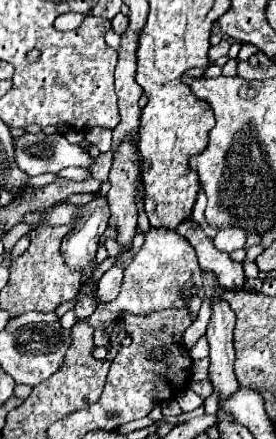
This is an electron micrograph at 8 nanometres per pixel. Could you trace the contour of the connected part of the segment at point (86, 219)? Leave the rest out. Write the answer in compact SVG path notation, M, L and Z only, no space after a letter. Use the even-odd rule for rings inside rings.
M95 198L91 200L89 204L85 204L83 208L81 206L73 206L69 202L55 202L53 206L49 208L43 208L43 210L37 210L37 212L31 212L31 214L25 214L25 224L37 224L37 226L43 226L43 224L51 224L51 226L63 226L63 224L69 224L71 226L71 232L63 238L63 244L61 244L61 254L63 254L63 260L67 264L67 268L73 268L73 270L85 270L93 264L95 260L95 254L97 254L97 246L99 246L99 238L103 236L105 228L107 228L107 220L109 220L109 210L107 210L107 200L105 198Z

